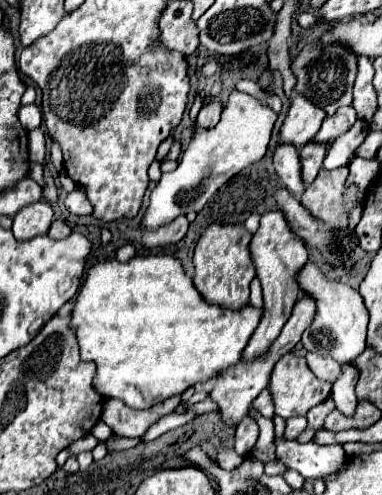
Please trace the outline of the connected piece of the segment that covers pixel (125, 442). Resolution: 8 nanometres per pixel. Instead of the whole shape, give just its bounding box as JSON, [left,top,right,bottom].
[105,435,141,451]

